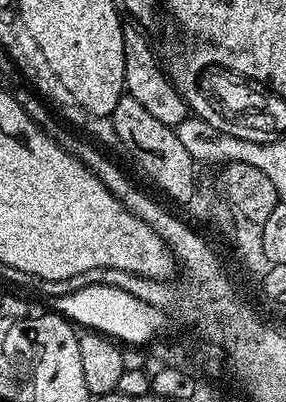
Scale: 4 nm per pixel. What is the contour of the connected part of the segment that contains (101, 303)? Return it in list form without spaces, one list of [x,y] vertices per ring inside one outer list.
[[[90,283],[83,287],[75,288],[71,293],[51,298],[51,310],[67,318],[77,326],[84,329],[97,331],[117,342],[142,347],[151,344],[156,333],[160,332],[168,320],[160,309],[134,297],[134,295],[118,287],[104,284]]]

